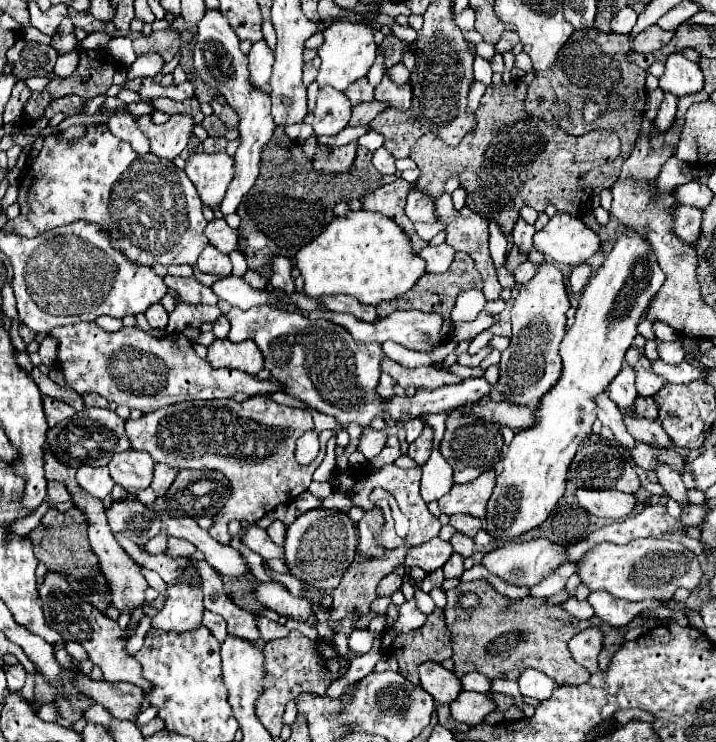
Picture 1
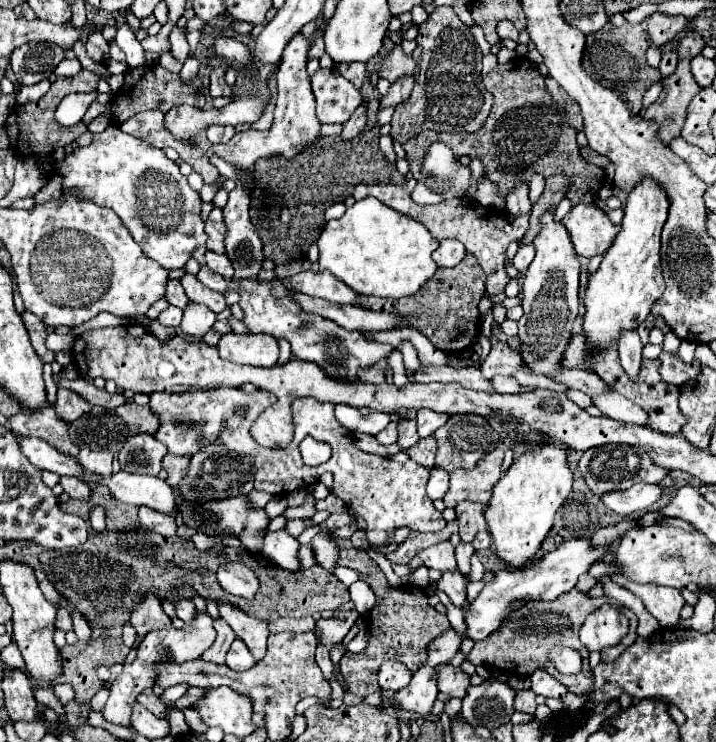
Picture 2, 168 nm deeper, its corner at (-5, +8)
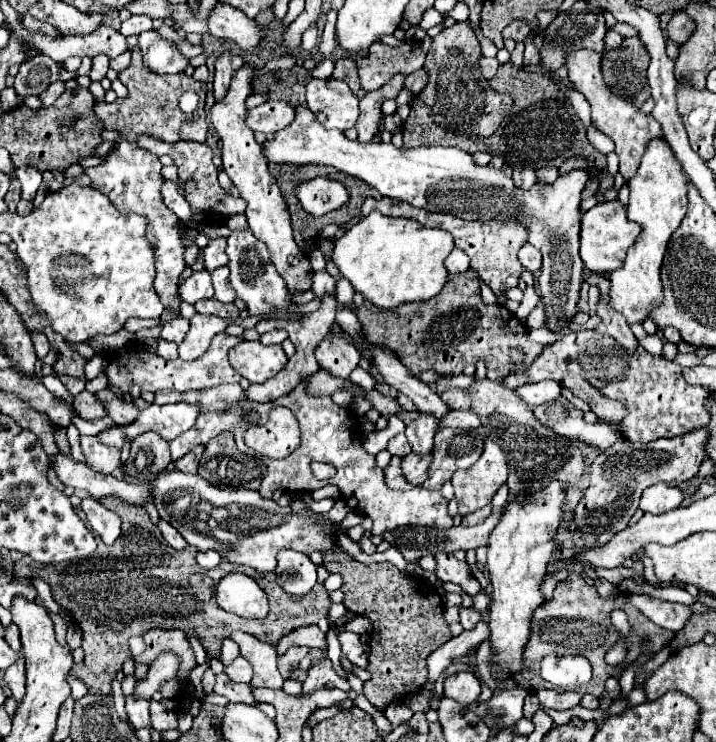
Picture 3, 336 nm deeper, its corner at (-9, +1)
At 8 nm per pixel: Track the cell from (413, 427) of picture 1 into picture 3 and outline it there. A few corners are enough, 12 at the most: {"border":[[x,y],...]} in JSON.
{"border":[[449,411],[439,429],[477,429],[479,415],[471,411]]}

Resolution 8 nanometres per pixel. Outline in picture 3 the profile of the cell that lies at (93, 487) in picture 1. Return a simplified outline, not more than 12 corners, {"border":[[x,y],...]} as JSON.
{"border":[[81,435],[87,465],[111,475],[121,465],[117,447]]}

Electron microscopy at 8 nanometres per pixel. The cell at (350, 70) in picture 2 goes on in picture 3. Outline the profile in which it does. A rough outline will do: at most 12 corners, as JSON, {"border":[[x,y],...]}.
{"border":[[351,57],[335,61],[333,79],[359,93],[357,63]]}

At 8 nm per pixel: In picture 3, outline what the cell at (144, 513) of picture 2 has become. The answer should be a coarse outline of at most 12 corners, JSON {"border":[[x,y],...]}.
{"border":[[159,521],[159,529],[165,541],[173,549],[183,551],[187,547],[185,539],[177,535],[175,527]]}

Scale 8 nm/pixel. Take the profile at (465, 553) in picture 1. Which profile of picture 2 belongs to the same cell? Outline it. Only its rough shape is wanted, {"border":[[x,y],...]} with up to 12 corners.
{"border":[[459,542],[457,568],[469,576],[469,558],[475,548],[467,542]]}

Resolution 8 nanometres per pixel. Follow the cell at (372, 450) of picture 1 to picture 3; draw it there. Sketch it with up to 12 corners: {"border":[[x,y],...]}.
{"border":[[395,435],[387,445],[391,455],[405,457],[411,453],[407,437]]}

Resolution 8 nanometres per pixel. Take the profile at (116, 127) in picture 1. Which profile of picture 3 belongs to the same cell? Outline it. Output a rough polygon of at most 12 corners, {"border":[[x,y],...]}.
{"border":[[139,137],[139,147],[169,155],[183,197],[205,219],[245,213],[245,201],[229,197],[205,143],[161,143]]}

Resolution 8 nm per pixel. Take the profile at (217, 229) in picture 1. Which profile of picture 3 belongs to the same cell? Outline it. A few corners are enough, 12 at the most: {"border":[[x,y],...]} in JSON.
{"border":[[213,239],[203,249],[205,269],[211,273],[229,263],[225,239]]}

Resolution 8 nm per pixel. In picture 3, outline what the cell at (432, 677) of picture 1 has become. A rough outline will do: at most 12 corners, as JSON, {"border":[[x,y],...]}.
{"border":[[469,671],[445,679],[445,697],[471,705],[481,695]]}

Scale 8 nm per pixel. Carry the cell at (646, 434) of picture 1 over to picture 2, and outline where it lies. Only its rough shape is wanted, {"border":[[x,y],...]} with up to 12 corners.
{"border":[[617,392],[593,402],[613,420],[645,426],[649,416]]}

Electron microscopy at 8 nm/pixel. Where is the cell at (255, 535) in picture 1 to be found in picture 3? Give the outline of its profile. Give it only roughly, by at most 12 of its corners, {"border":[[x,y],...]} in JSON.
{"border":[[285,549],[275,569],[289,595],[317,583],[317,567],[303,553]]}

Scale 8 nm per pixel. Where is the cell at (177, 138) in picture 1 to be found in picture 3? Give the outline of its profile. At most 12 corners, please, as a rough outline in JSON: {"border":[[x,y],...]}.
{"border":[[285,101],[253,107],[249,127],[277,133],[295,119],[295,107]]}

